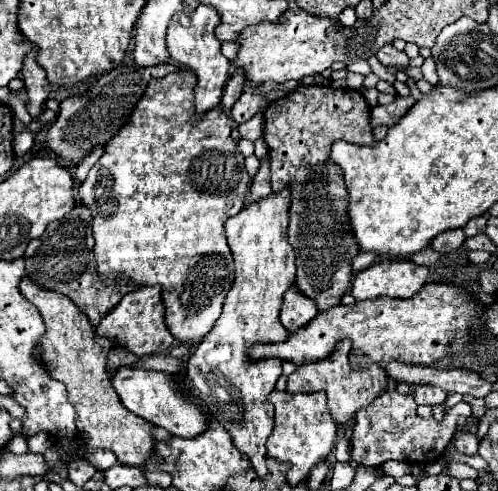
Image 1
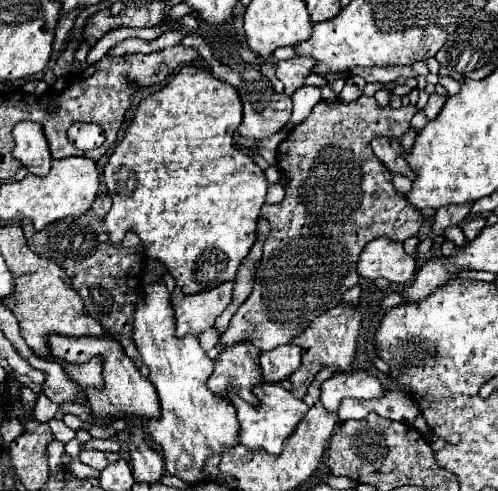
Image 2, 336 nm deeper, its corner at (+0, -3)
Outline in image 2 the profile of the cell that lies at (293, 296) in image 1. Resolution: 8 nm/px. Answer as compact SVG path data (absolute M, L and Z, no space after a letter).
M291 343L279 345L279 349L261 353L259 361L261 361L263 377L269 383L277 383L277 381L289 377L301 365L301 349Z

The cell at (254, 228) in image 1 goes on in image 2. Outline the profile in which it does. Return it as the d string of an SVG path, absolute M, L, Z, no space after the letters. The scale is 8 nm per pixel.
M239 341L239 345L231 345L231 349L221 349L215 359L215 369L207 379L207 387L223 401L231 401L231 389L243 401L259 405L253 393L255 385L265 383L259 369L259 355L259 349L247 341Z

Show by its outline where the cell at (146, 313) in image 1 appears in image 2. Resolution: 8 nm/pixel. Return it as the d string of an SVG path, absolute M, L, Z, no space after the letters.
M227 281L207 293L197 293L197 295L173 293L171 303L175 311L177 337L183 337L187 333L199 335L201 331L213 327L217 315L221 315L223 309L231 303L231 291L233 291L233 281Z

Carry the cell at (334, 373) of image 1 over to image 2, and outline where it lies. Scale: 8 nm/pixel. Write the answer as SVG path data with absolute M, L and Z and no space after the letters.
M337 305L335 309L329 309L327 313L319 315L299 337L293 339L293 343L303 349L303 361L301 361L301 367L295 371L295 383L291 389L293 397L303 399L309 383L321 371L321 367L335 367L335 369L341 367L341 373L357 369L355 339L357 339L359 327L361 327L361 313L351 309L349 305Z

